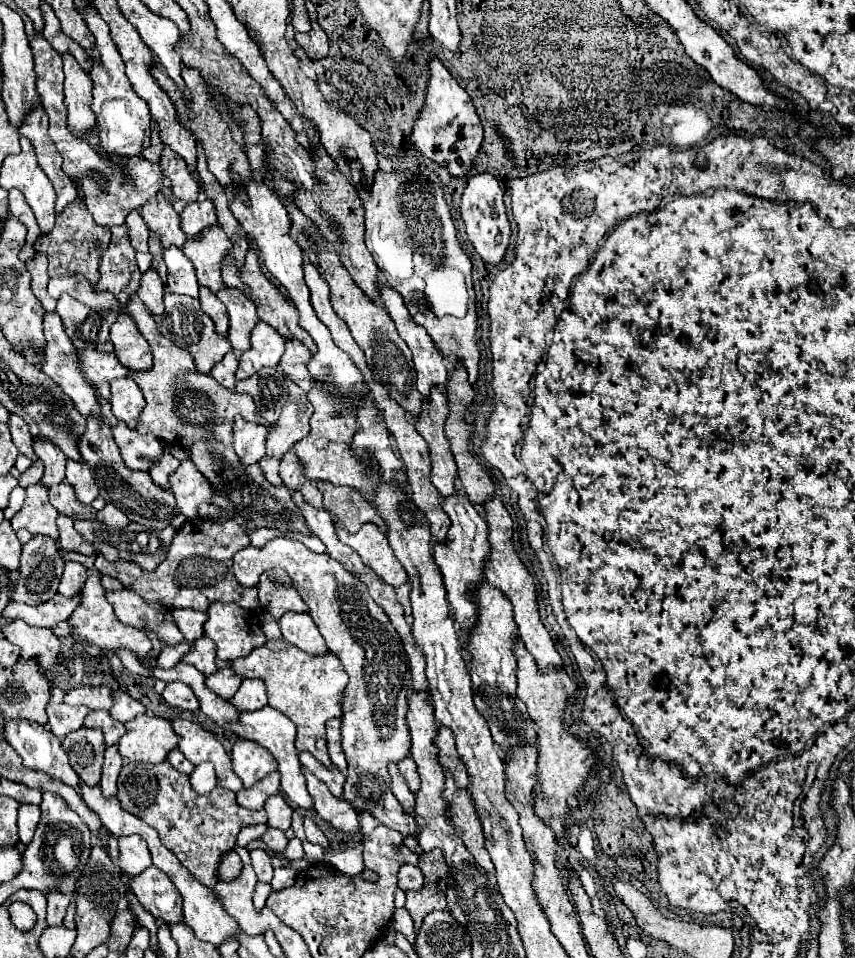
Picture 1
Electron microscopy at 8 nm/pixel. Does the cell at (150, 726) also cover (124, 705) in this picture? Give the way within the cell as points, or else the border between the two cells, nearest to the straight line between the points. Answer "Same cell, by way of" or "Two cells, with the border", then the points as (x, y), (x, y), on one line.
Two cells, with the border (125, 724), (127, 721), (131, 721), (131, 719), (134, 719), (139, 715), (144, 715), (147, 713)

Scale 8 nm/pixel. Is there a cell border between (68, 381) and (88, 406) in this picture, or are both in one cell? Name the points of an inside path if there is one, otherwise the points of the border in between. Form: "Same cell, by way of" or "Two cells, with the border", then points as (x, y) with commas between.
Same cell, by way of (79, 386)

